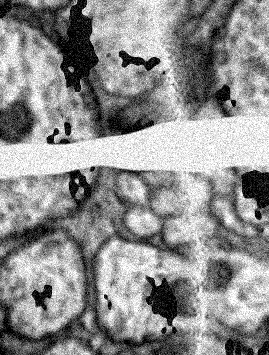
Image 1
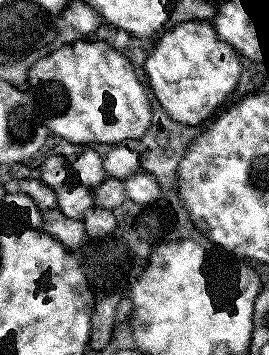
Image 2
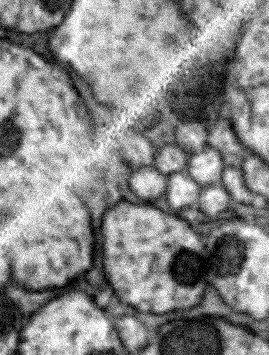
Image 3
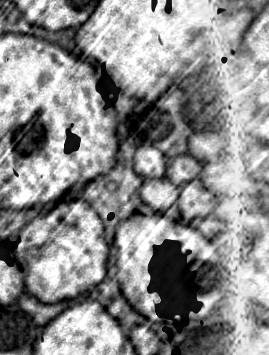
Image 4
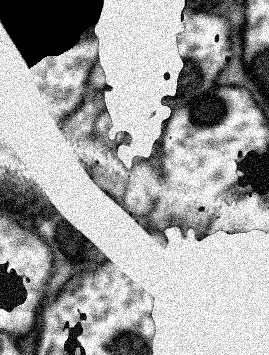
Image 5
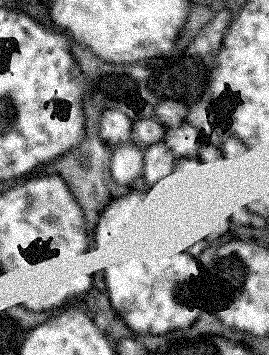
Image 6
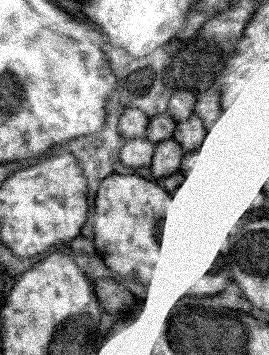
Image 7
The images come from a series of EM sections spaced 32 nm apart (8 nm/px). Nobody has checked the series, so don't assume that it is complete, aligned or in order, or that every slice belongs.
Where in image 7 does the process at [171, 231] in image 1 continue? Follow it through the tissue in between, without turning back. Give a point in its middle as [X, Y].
[167, 158]

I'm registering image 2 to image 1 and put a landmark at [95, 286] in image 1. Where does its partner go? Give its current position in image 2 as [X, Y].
[143, 87]

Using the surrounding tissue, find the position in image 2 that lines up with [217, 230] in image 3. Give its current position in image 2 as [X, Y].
[40, 145]

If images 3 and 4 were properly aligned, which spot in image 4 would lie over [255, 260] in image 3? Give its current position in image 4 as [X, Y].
[263, 250]

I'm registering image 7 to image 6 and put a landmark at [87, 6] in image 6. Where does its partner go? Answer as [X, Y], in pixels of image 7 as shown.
[123, 7]

